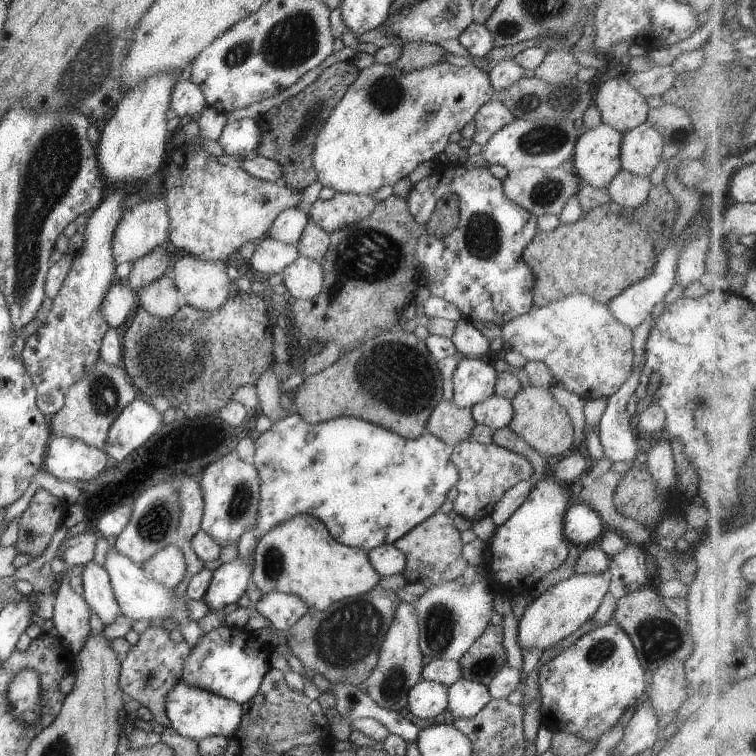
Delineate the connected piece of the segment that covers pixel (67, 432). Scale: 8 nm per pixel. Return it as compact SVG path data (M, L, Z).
M98 357L91 370L67 388L63 396L63 406L49 418L51 437L67 436L79 439L87 446L103 451L111 422L135 396L135 388L124 367L121 364L107 364Z

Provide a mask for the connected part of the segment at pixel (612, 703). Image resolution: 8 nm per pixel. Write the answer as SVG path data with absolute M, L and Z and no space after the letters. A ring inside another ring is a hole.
M614 621L582 634L543 663L537 675L541 726L594 743L615 725L629 706L635 704L648 683L648 675L637 660L632 640Z

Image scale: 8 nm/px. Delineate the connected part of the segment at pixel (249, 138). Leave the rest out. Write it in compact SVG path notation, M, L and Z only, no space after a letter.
M254 119L229 120L223 125L217 142L224 155L244 159L254 155L253 151L259 144L259 135Z

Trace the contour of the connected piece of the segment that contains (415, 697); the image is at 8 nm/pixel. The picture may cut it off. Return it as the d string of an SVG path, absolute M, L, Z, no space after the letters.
M419 679L407 691L405 710L417 718L433 718L447 706L447 686L431 680Z

